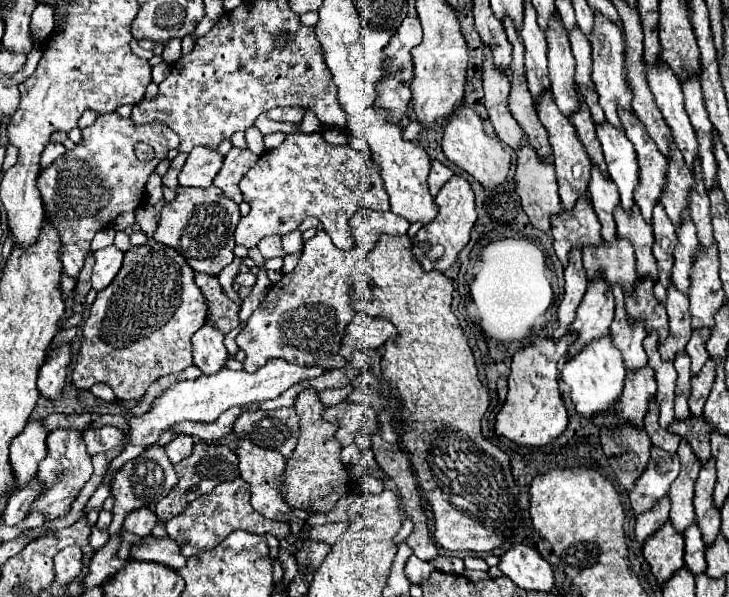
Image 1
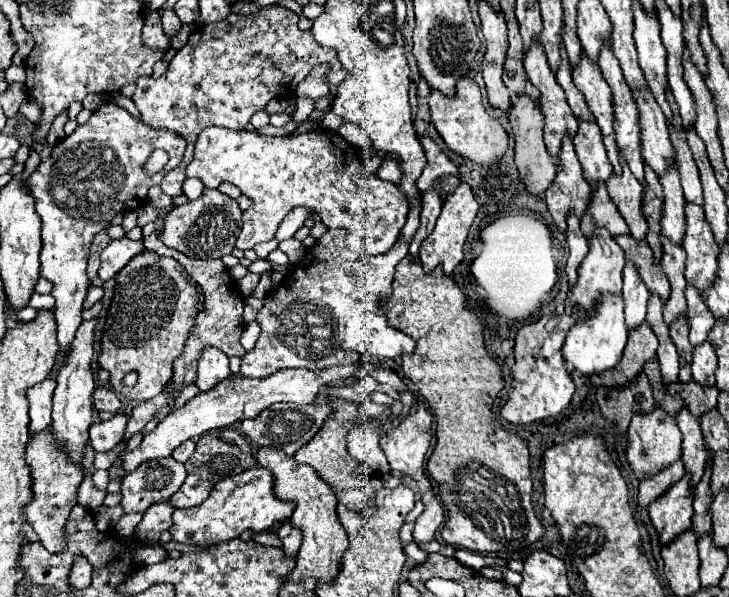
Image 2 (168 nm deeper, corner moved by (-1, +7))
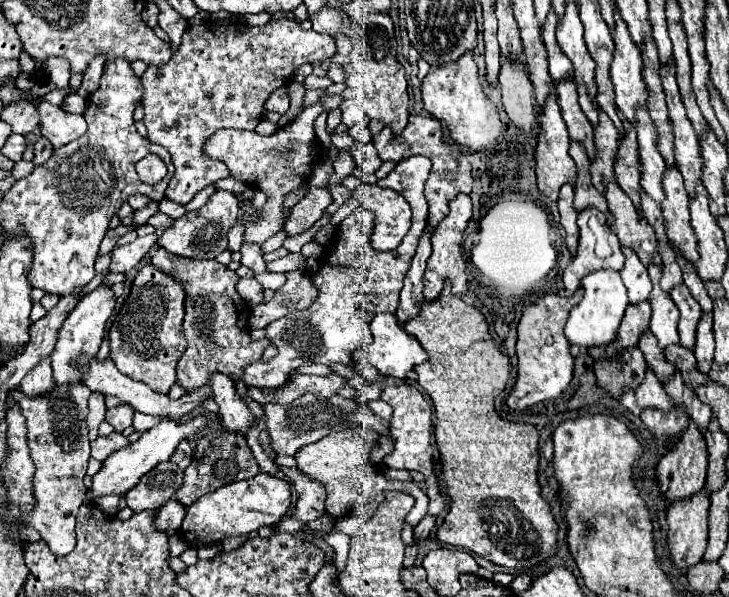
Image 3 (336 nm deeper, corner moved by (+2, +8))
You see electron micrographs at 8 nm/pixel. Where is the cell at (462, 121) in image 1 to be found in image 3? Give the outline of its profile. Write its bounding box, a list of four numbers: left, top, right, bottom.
[421,52,501,150]

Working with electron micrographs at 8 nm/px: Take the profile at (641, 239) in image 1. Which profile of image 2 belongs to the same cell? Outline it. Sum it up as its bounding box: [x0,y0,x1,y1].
[606,159,648,241]

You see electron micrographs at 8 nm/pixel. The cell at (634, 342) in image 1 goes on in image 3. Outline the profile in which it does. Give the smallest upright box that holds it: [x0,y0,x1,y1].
[621,246,653,304]

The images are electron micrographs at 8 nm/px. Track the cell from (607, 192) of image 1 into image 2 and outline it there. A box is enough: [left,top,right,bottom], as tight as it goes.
[574,121,614,189]

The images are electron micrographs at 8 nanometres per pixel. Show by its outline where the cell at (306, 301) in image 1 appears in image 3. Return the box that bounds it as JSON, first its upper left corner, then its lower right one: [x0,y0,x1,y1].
[243,156,431,386]

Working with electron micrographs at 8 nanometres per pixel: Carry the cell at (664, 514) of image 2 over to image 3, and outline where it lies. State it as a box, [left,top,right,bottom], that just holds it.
[657,420,707,502]

